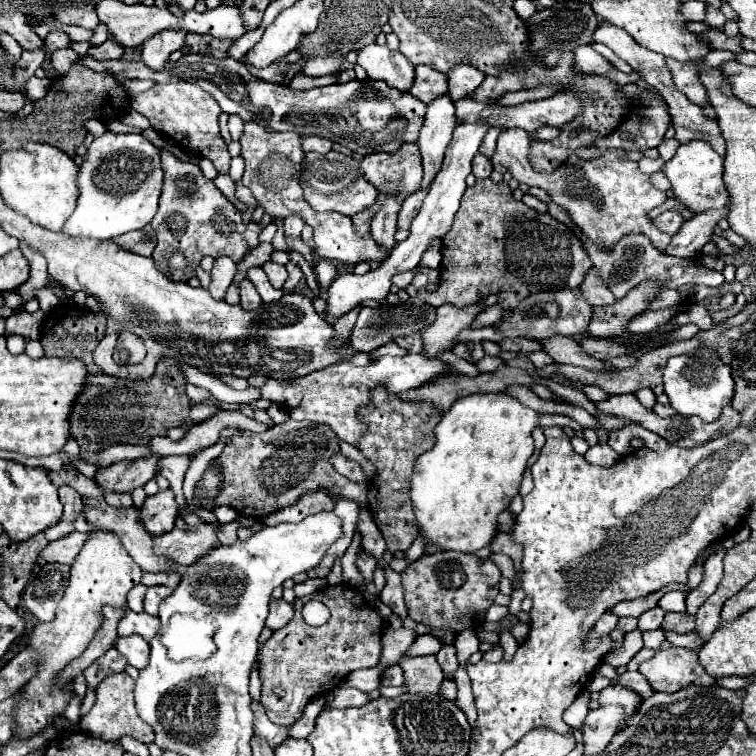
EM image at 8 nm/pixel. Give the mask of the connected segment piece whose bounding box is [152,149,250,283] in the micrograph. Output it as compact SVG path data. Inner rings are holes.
M160 149L160 157L162 157L162 171L164 171L164 185L162 185L158 213L152 219L152 227L158 235L158 243L152 253L152 259L158 265L158 271L164 271L164 261L168 261L166 265L168 271L164 271L164 275L170 281L186 283L190 277L194 277L200 259L206 255L214 259L224 255L234 259L236 263L242 261L250 253L250 247L244 241L246 223L242 219L242 211L236 209L236 205L228 201L222 195L222 191L216 189L214 183L202 175L198 165L184 163L166 149ZM176 253L184 255L186 259L184 269L174 269L170 265L170 259Z

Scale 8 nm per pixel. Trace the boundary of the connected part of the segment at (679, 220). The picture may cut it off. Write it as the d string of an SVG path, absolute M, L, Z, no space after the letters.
M668 210L664 211L662 215L658 215L656 217L656 223L658 223L658 227L662 229L662 231L668 231L668 233L676 233L678 229L680 229L680 225L682 225L684 219L682 215L678 211Z

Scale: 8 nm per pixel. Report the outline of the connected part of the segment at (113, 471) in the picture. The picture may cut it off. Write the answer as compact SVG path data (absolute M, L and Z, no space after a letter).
M146 455L136 461L118 461L110 467L104 467L96 473L96 483L110 491L126 491L130 493L136 487L144 487L150 479L156 477L158 465L162 457Z

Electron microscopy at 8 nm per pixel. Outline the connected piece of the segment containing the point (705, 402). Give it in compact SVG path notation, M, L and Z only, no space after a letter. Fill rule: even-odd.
M702 347L692 355L678 355L670 357L664 369L664 393L670 399L670 405L680 415L700 415L704 421L716 421L720 417L722 405L730 403L734 395L734 381L730 375L730 367L722 363L722 359Z

